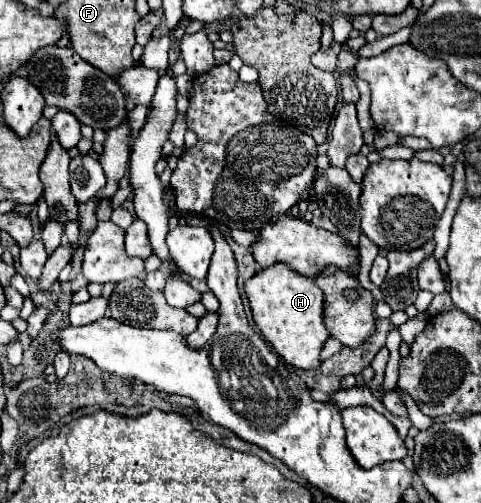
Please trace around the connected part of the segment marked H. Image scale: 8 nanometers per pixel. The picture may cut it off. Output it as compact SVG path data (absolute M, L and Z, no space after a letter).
M273 264L245 282L245 294L257 328L275 352L295 368L315 370L321 364L319 354L329 332L323 324L323 292L313 280L297 276L287 264Z

